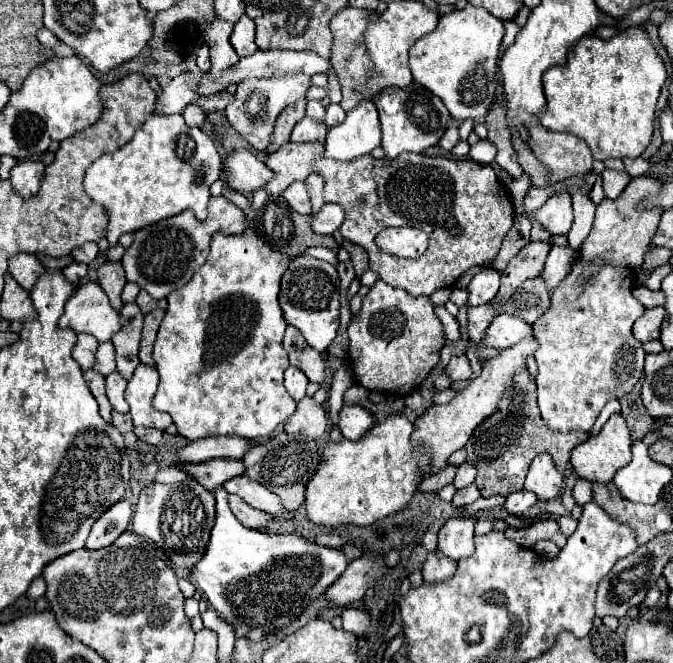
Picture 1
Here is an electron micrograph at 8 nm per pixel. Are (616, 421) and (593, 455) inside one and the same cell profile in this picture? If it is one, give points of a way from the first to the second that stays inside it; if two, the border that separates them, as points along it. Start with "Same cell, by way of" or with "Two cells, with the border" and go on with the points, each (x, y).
Same cell, by way of (604, 437)

